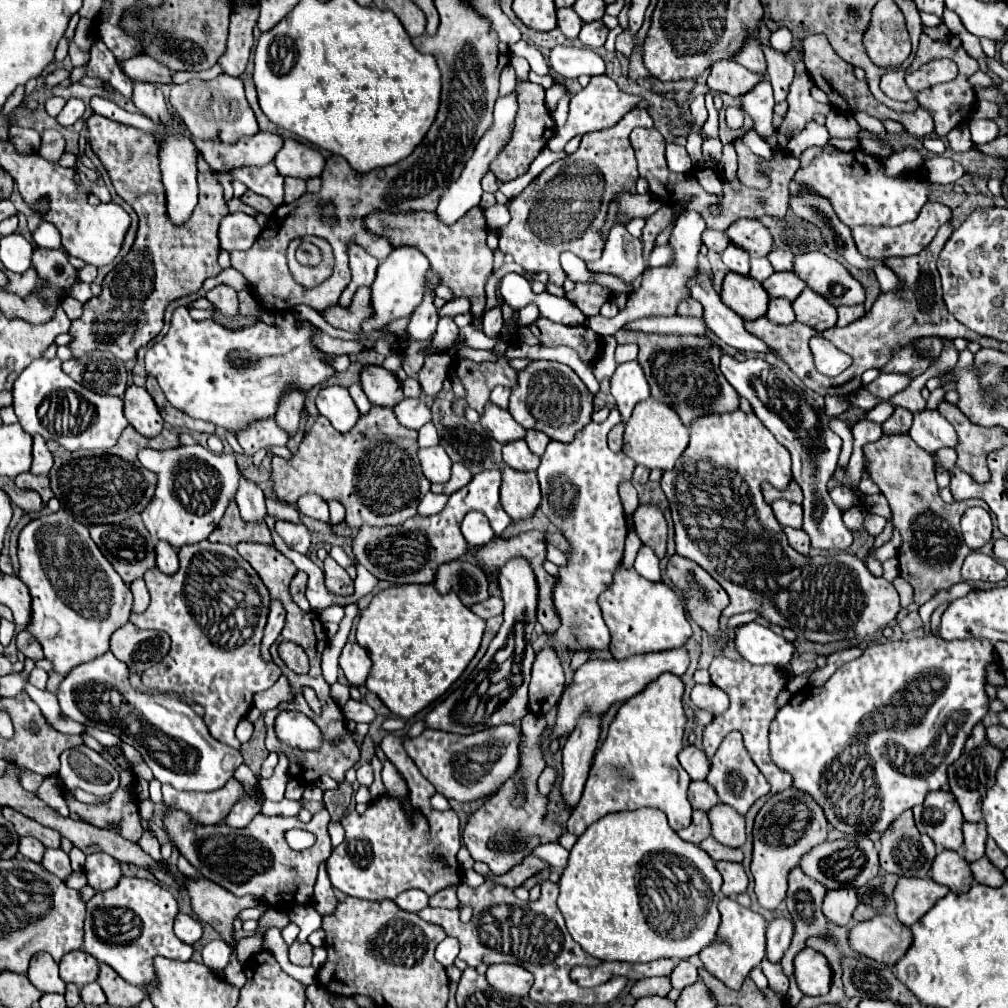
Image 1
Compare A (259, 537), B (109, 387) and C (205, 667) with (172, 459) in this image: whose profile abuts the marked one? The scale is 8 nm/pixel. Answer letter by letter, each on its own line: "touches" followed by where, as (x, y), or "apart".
A: touches (221, 519)
B: apart
C: touches (192, 543)

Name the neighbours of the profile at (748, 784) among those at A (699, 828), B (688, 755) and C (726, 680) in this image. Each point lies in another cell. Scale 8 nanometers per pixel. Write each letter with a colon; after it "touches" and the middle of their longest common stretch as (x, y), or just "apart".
A: apart
B: touches (709, 769)
C: touches (747, 753)

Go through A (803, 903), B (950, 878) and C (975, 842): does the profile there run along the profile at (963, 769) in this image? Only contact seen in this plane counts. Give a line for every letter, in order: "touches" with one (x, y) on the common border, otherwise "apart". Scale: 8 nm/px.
A: apart
B: apart
C: touches (973, 821)

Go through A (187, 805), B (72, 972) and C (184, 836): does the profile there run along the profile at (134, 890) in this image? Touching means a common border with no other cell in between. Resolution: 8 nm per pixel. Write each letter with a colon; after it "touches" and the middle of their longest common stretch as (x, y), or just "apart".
A: apart
B: touches (90, 955)
C: apart

